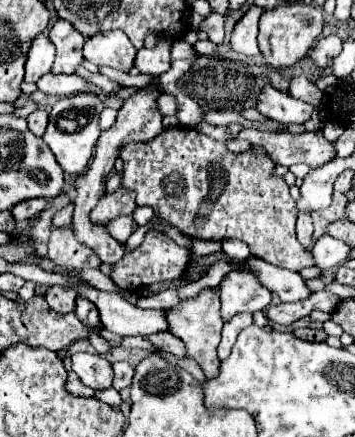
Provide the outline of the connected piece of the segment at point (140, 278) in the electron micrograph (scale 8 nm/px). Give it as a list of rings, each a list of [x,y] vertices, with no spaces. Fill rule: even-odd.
[[[149,231],[145,237],[145,243],[139,245],[137,249],[127,251],[119,263],[115,263],[111,267],[111,279],[119,289],[125,291],[137,291],[143,285],[153,285],[153,283],[161,283],[161,281],[177,281],[183,277],[187,265],[189,265],[191,253],[185,247],[179,247],[173,239],[169,239],[165,233],[157,233],[157,231]]]

